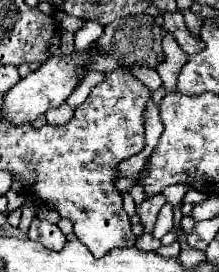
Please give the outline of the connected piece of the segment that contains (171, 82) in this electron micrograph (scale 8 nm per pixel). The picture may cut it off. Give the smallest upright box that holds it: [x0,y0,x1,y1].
[157,30,187,93]

